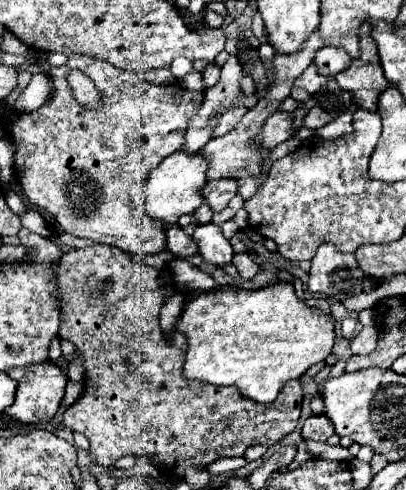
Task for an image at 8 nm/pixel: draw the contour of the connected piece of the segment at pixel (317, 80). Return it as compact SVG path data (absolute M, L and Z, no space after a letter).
M311 64L311 66L305 68L305 72L299 76L299 80L295 78L293 86L295 86L295 88L305 88L309 94L315 94L315 92L319 92L319 88L323 88L325 82L327 82L327 78L321 76L321 74L317 72L317 68Z

